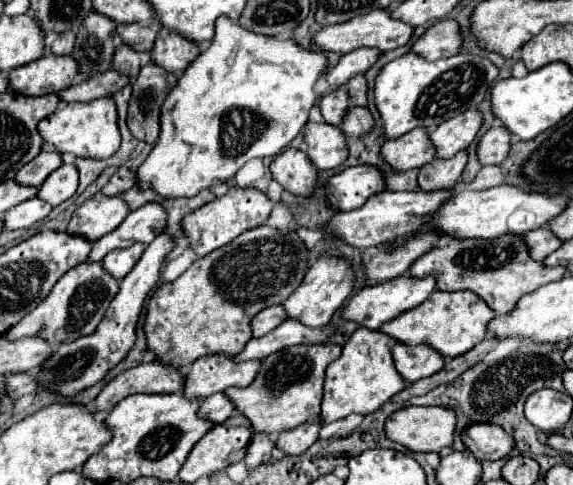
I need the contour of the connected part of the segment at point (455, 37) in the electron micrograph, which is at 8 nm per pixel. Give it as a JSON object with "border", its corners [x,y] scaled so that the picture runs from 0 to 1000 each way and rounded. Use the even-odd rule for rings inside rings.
{"border":[[[792,39],[764,43],[757,56],[750,56],[719,97],[723,109],[736,113],[747,126],[761,126],[771,118],[789,118],[806,97],[806,68],[803,52]]]}

